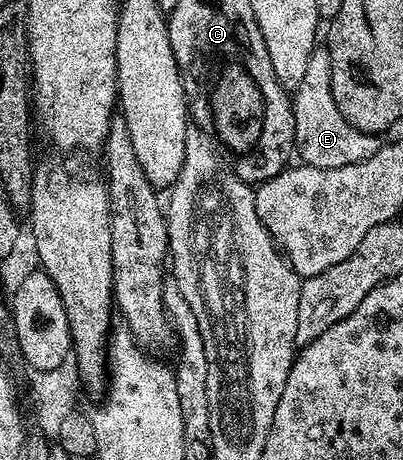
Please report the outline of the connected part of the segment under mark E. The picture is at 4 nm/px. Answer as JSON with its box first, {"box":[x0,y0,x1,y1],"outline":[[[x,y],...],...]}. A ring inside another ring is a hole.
{"box":[292,48,379,168],"outline":[[[315,48],[312,56],[308,56],[304,80],[300,80],[300,84],[292,91],[292,105],[294,149],[305,165],[312,168],[344,168],[348,164],[360,164],[378,151],[379,135],[365,134],[352,128],[352,124],[340,116],[340,108],[336,108],[336,100],[332,96],[332,60],[329,50]]]}

